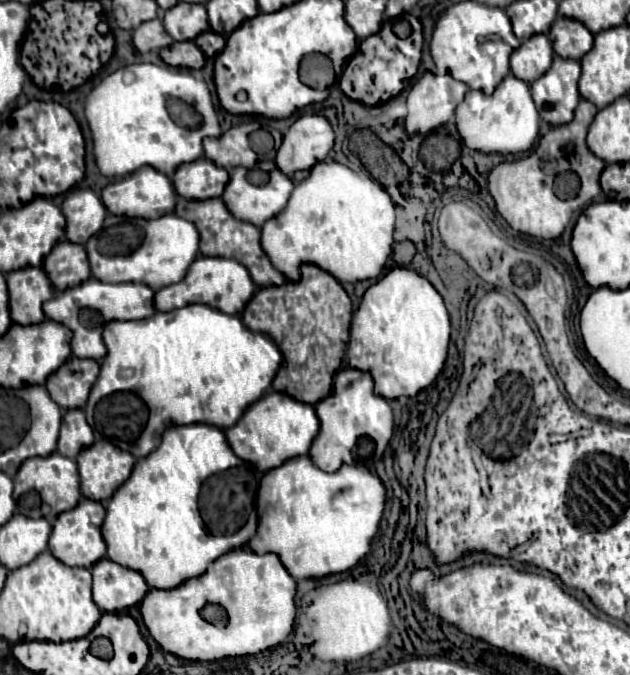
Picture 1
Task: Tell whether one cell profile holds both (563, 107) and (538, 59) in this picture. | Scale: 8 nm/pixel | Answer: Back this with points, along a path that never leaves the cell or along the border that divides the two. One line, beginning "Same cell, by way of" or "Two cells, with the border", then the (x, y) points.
Two cells, with the border (529, 83), (534, 82), (534, 80), (537, 80), (538, 78), (541, 78), (550, 69), (551, 63), (553, 62), (555, 55)

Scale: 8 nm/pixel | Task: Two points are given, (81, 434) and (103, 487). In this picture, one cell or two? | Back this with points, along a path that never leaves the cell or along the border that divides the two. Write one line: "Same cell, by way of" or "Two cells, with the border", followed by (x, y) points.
Two cells, with the border (77, 461), (78, 454), (81, 454), (82, 450), (85, 450), (88, 446), (91, 446), (93, 444), (93, 441), (97, 439)

